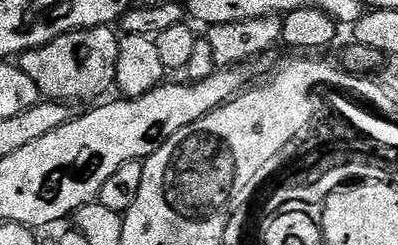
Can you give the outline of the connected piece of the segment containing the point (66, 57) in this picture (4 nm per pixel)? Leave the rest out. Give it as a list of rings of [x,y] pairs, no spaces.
[[[111,26],[74,30],[49,44],[26,50],[18,55],[17,65],[33,84],[37,84],[44,99],[75,104],[80,98],[83,102],[94,103],[104,97],[102,94],[107,89],[115,86],[120,35],[113,31]]]

